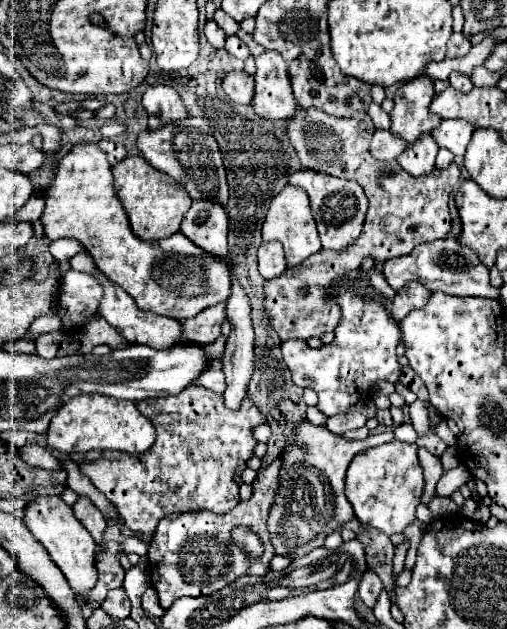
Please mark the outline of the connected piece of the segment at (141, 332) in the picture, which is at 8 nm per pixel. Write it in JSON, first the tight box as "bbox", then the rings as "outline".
{"bbox":[70,250,182,348],"outline":[[[86,250],[78,252],[78,254],[70,260],[70,268],[94,276],[94,278],[102,284],[104,296],[102,296],[102,300],[100,300],[98,314],[100,314],[102,318],[106,318],[106,322],[108,322],[116,332],[120,332],[130,344],[146,344],[146,346],[152,346],[152,348],[170,348],[172,344],[182,342],[182,340],[180,340],[182,328],[180,328],[178,320],[166,318],[166,316],[158,316],[158,314],[154,314],[154,312],[142,312],[142,310],[134,304],[134,300],[130,298],[130,294],[126,294],[124,288],[118,288],[118,284],[110,284],[110,280],[106,280],[106,276],[102,276],[102,272],[98,272],[98,268],[94,268],[94,260],[90,260],[90,254],[88,254]]]}

